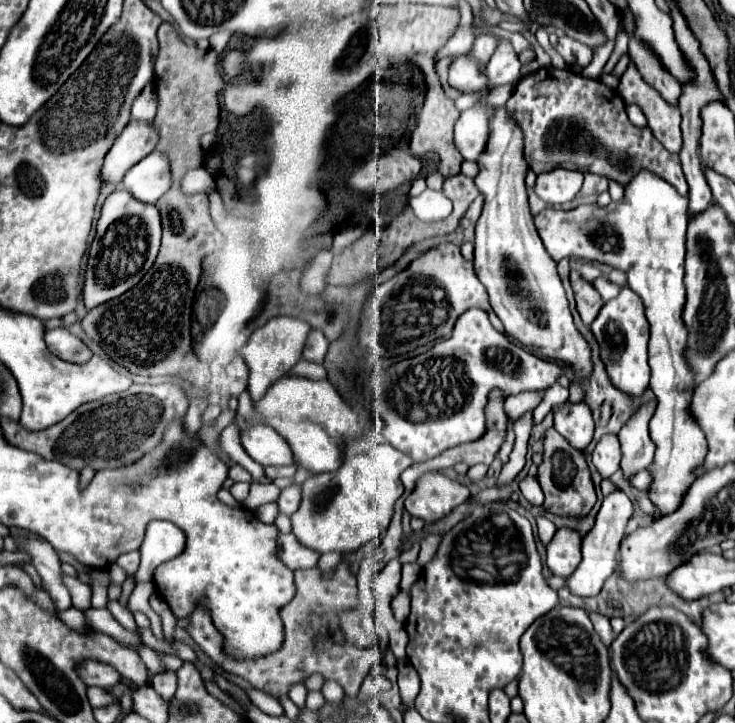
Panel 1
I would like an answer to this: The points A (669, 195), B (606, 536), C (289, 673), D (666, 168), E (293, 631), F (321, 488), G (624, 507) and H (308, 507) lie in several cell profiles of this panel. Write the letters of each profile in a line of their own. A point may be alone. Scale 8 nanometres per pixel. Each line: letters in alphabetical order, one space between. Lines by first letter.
A
B G
C E
D
F H

